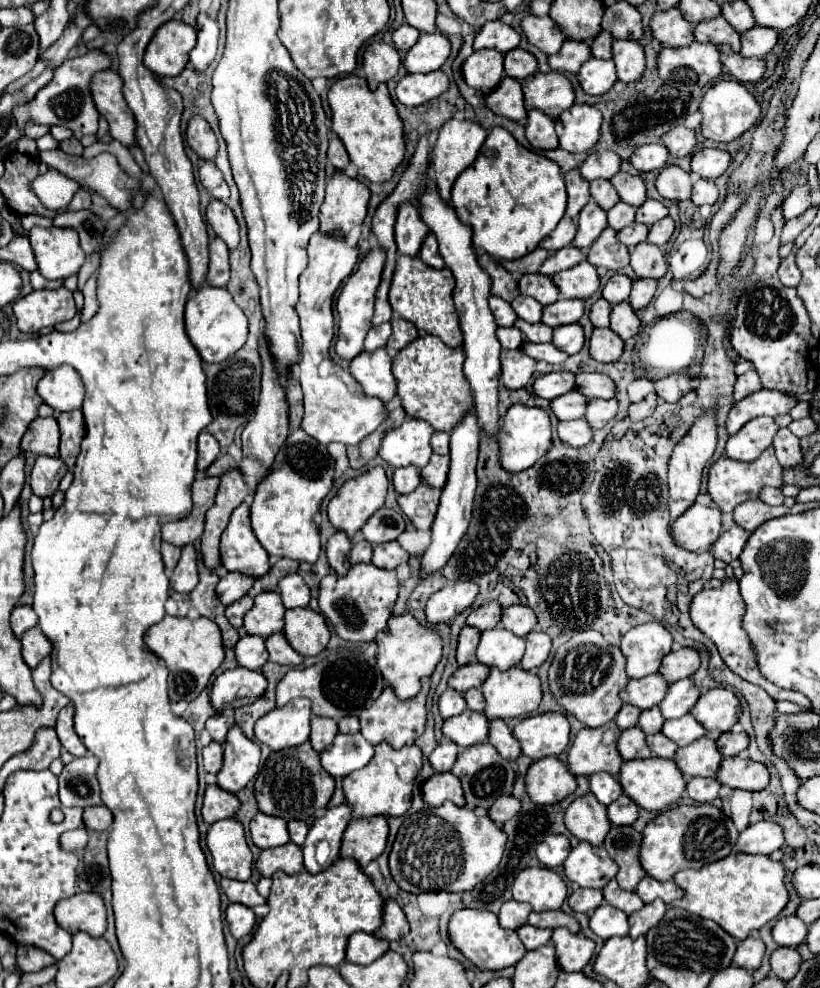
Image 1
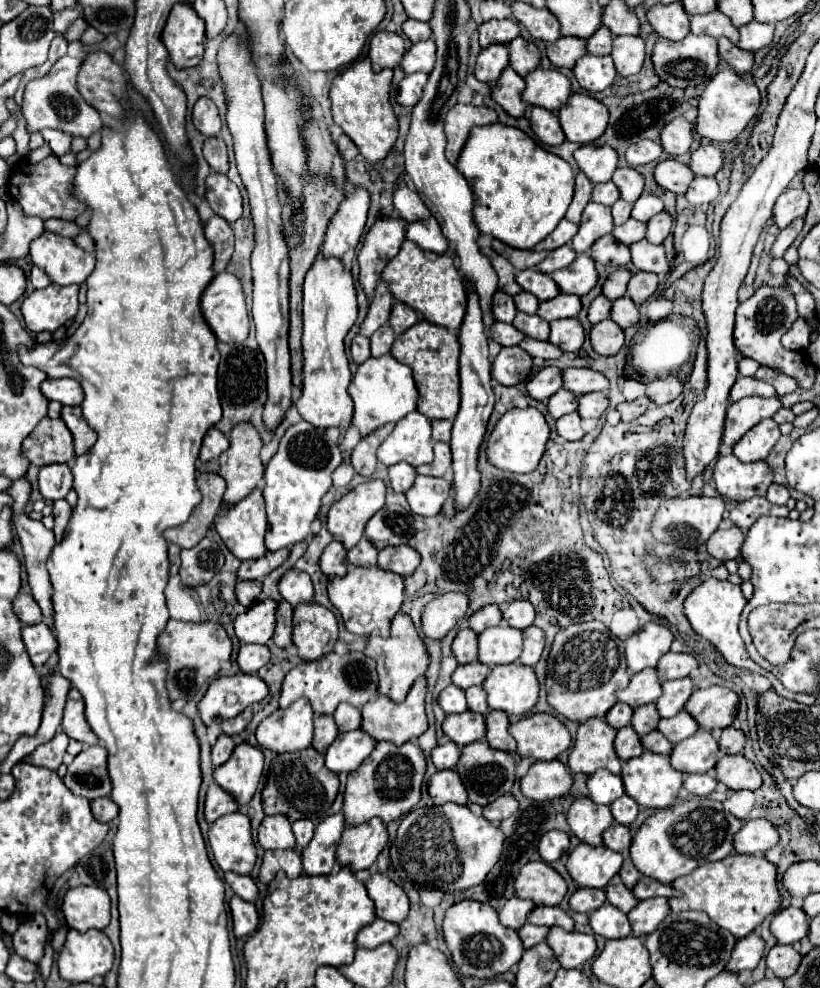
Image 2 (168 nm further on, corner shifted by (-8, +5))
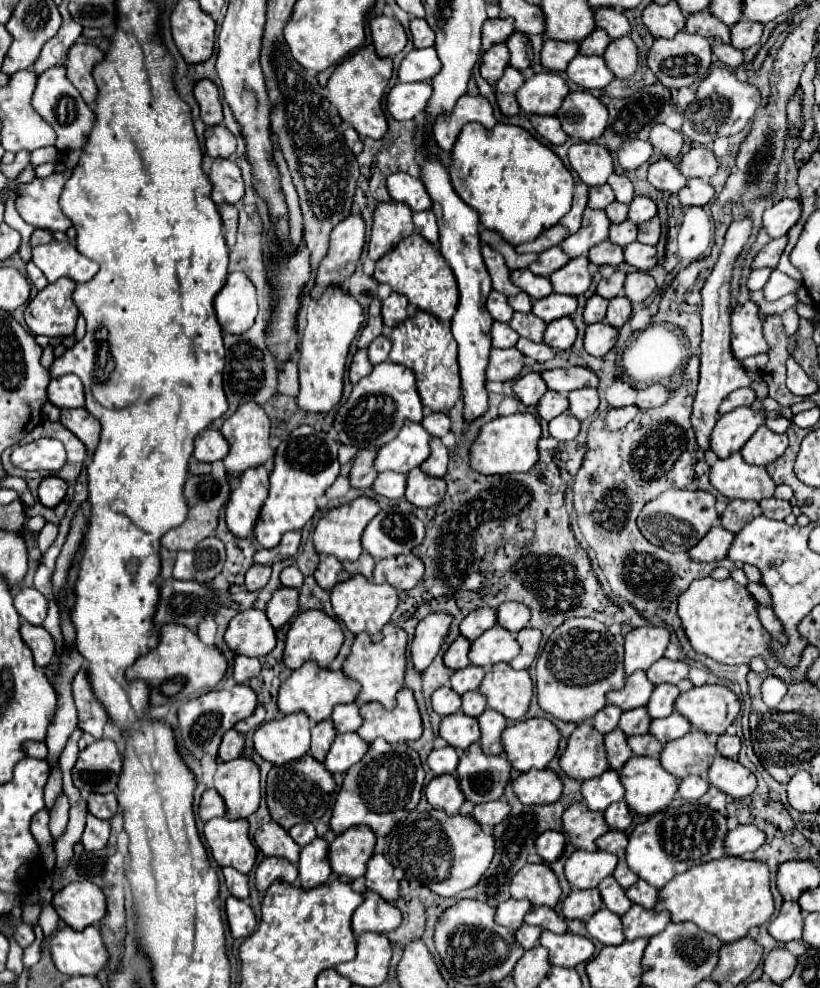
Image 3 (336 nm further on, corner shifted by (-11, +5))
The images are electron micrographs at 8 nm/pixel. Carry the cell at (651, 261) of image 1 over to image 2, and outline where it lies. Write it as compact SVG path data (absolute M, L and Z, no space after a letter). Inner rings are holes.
M640 240L630 246L632 250L632 262L638 270L654 272L658 276L664 276L670 270L670 262L666 258L664 246L654 246L648 240Z

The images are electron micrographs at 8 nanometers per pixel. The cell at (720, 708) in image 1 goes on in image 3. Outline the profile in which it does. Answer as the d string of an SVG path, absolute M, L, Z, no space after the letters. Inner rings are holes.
M705 684L679 694L675 710L683 714L693 728L705 734L723 734L739 714L739 698L727 686Z

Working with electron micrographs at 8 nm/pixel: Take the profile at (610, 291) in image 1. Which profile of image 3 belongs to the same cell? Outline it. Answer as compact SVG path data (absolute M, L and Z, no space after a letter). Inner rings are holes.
M615 270L611 278L601 280L601 282L597 284L597 294L599 294L599 296L603 296L603 298L607 298L607 300L611 300L611 298L619 296L619 294L621 294L621 290L623 290L623 280L625 280L625 272Z

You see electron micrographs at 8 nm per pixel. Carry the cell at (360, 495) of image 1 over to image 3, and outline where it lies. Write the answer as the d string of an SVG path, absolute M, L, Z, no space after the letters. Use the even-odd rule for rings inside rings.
M361 496L357 500L353 500L351 504L343 504L343 506L337 506L333 510L329 510L317 524L315 532L313 532L313 546L315 546L315 552L319 556L335 556L339 562L343 560L349 560L349 562L355 562L363 548L361 548L361 534L365 530L365 526L369 524L371 518L375 518L379 514L379 504L367 496Z

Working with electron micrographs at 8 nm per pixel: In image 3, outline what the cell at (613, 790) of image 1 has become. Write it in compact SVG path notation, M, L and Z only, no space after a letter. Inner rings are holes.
M607 770L597 778L583 780L581 784L581 794L583 794L587 808L599 810L599 812L603 812L609 804L619 802L623 798L623 792L625 790L615 770Z

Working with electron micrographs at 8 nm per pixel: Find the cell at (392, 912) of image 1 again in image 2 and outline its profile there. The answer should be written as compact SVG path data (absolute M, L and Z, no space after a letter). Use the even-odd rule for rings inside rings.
M374 874L368 882L368 896L374 900L376 916L382 920L388 920L392 924L402 924L408 916L410 904L406 892L394 884L390 878L382 874Z

